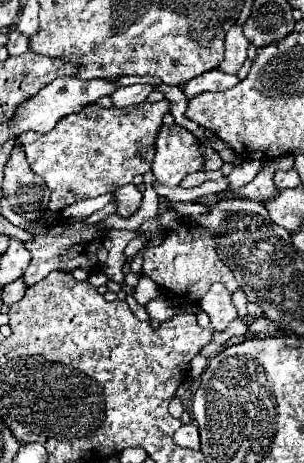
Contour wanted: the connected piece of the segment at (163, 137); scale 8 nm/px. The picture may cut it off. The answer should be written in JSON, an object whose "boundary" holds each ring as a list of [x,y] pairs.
{"boundary":[[[180,125],[160,127],[152,163],[156,181],[166,187],[176,187],[188,173],[194,173],[200,167],[202,155],[194,145],[194,135]]]}

